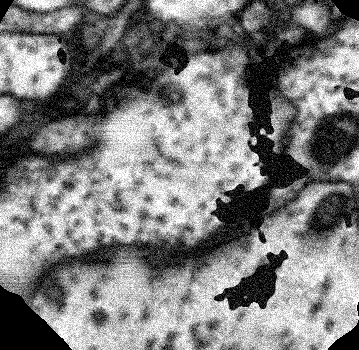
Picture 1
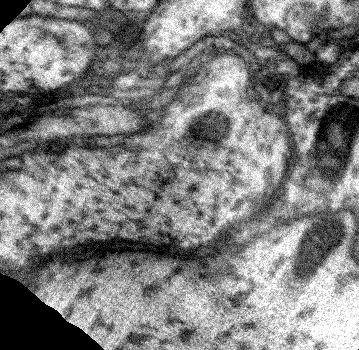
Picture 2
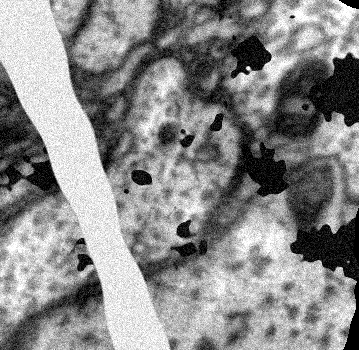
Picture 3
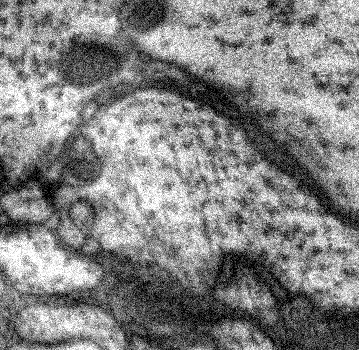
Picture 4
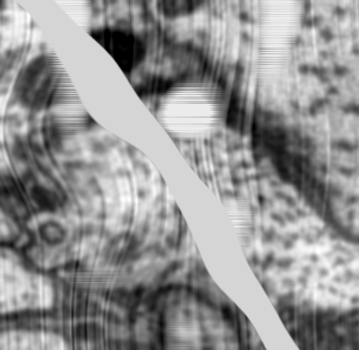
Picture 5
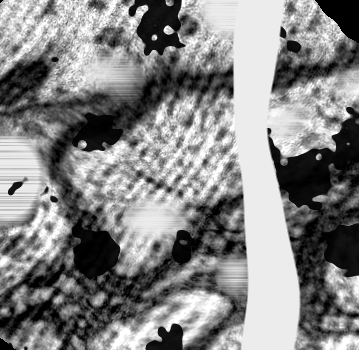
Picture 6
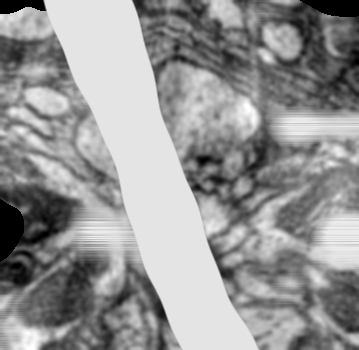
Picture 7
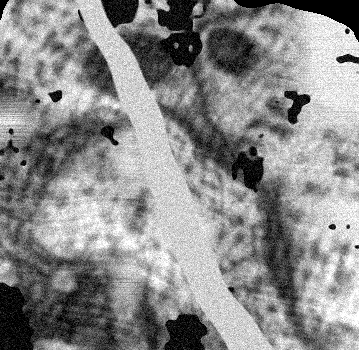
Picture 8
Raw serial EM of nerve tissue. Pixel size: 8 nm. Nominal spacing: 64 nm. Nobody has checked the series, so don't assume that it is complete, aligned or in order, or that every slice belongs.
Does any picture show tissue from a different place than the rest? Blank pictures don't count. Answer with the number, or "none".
7

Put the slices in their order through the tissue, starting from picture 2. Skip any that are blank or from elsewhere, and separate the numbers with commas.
2, 3, 6, 8, 1, 5, 4

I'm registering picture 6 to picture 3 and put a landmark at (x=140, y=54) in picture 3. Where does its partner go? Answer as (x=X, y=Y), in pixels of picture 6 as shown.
(x=143, y=291)

